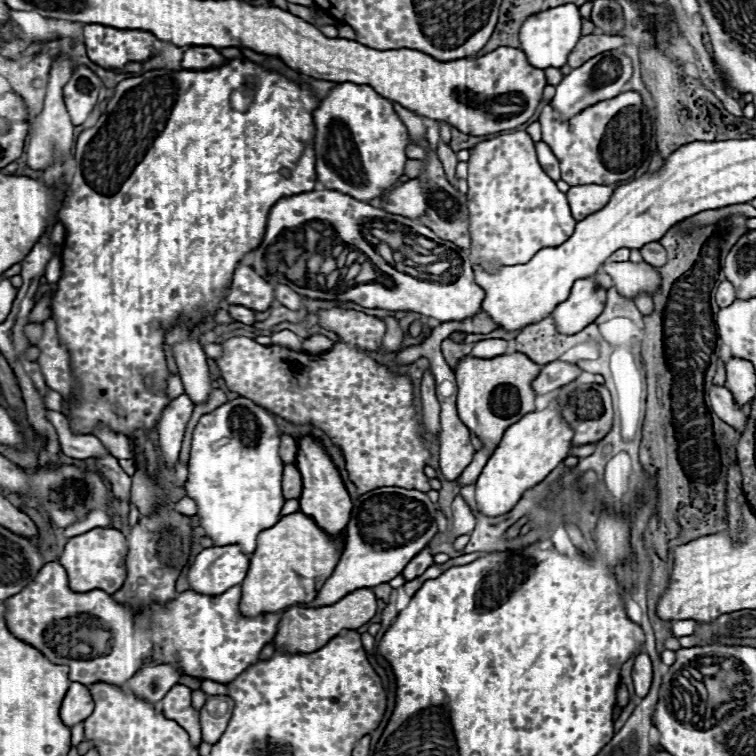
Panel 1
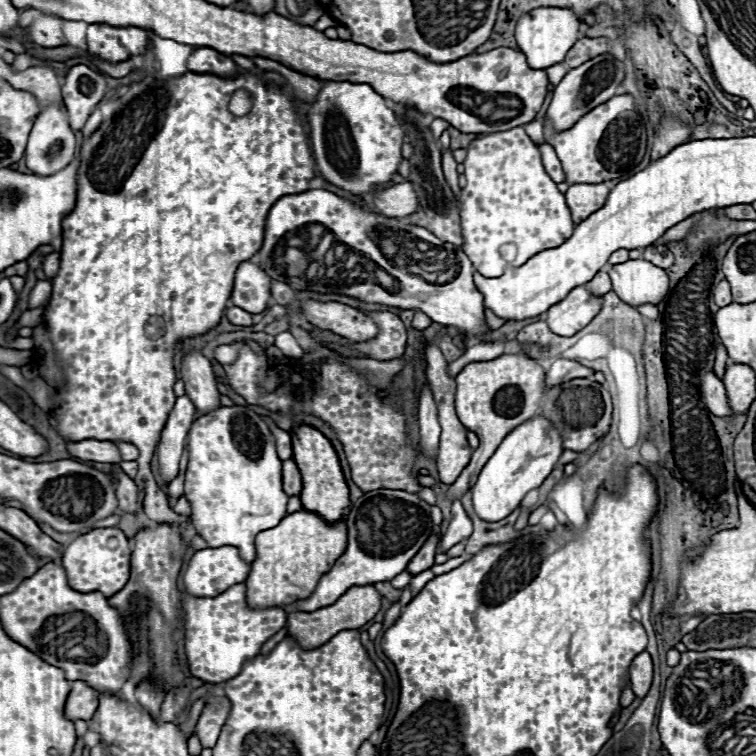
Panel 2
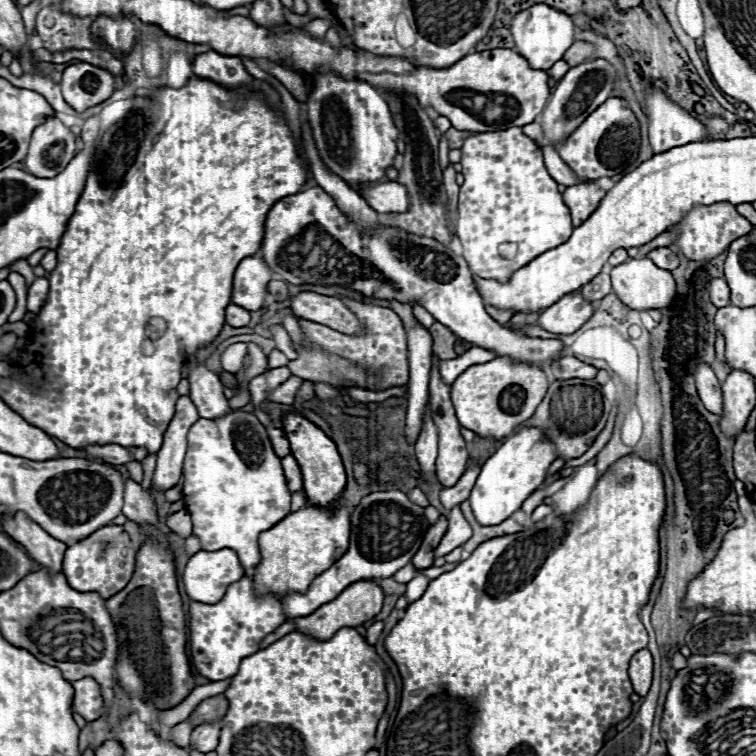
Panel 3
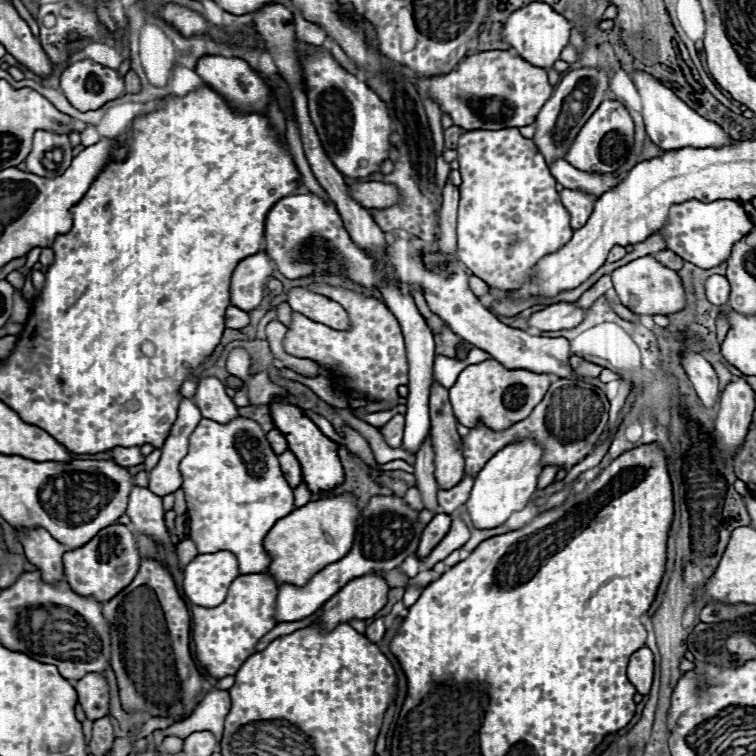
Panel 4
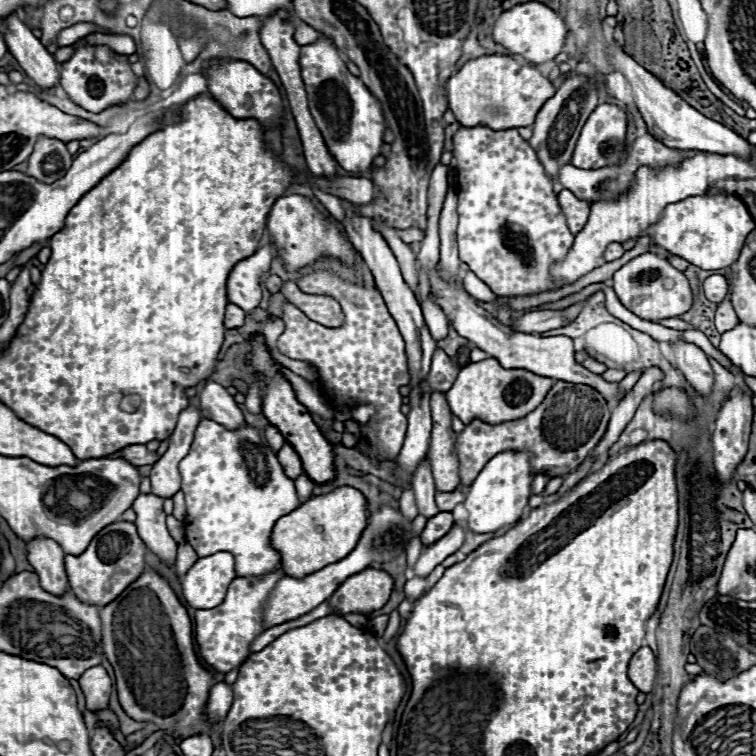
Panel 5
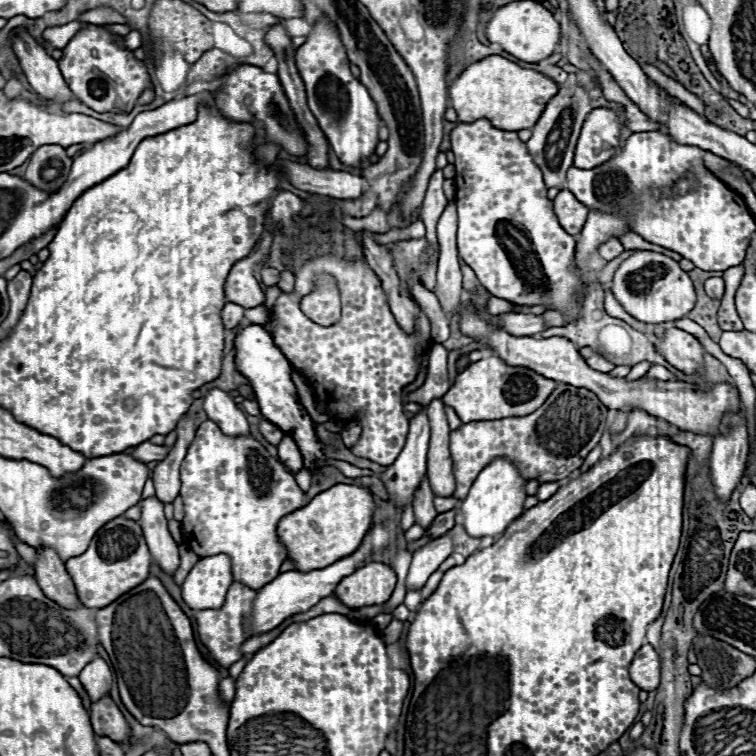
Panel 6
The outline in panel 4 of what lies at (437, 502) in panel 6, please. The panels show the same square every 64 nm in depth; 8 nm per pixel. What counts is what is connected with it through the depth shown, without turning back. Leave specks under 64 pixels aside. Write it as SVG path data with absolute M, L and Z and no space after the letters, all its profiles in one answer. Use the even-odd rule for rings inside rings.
M462 478L460 484L456 484L452 490L438 490L438 504L446 514L452 514L458 506L462 506L468 500L468 494L472 490L474 478Z

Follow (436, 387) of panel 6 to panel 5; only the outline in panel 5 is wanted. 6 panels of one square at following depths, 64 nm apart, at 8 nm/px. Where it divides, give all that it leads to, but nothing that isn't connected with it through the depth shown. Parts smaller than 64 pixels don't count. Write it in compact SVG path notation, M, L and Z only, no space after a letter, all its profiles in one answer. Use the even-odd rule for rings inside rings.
M436 348L436 354L432 356L432 368L428 374L430 394L432 392L448 392L450 386L454 384L458 372L460 372L460 366L452 364L442 348Z

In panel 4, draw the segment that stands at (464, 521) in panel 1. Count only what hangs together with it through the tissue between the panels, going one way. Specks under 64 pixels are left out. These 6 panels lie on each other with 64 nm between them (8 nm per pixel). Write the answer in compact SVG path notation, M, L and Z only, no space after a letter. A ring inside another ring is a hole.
M452 518L452 526L450 526L448 534L438 542L438 546L428 554L428 558L424 558L420 562L420 570L432 570L434 564L442 562L448 554L462 548L468 542L468 538L470 538L468 526L460 518Z

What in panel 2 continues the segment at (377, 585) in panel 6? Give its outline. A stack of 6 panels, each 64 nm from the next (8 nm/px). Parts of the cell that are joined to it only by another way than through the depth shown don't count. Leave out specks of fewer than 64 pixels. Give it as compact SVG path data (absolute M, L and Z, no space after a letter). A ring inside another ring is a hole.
M364 584L364 586L352 586L350 590L346 590L334 604L318 608L314 612L292 612L288 614L288 636L294 636L298 640L298 644L302 648L316 648L322 646L324 642L328 642L334 634L338 634L340 630L352 630L352 628L360 628L366 622L370 622L378 610L380 610L380 600L382 596L378 594L378 590L372 584Z

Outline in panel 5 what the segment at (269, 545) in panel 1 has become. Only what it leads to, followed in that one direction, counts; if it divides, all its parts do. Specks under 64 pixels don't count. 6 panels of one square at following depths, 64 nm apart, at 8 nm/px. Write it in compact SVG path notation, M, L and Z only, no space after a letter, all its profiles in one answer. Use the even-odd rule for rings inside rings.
M340 486L328 494L320 494L304 502L300 508L282 516L272 530L272 546L282 554L280 568L284 574L302 578L324 566L348 556L368 522L368 502L364 494L352 486Z

